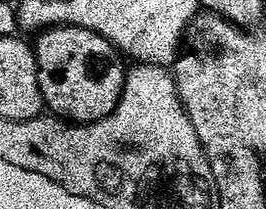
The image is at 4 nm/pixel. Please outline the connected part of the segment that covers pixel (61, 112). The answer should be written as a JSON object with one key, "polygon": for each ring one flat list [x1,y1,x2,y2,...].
{"polygon":[[56,26,46,29,39,38,33,47,44,105,50,111,52,108,56,117,76,124,96,124,113,114,127,80,125,60,119,49,88,28]]}

